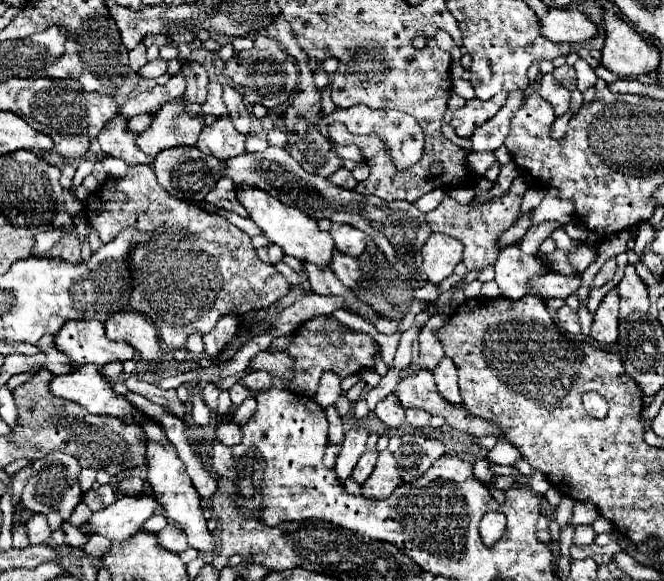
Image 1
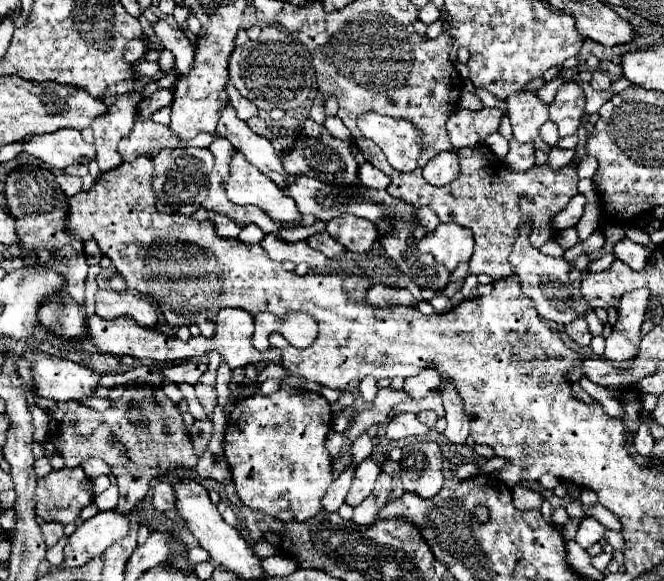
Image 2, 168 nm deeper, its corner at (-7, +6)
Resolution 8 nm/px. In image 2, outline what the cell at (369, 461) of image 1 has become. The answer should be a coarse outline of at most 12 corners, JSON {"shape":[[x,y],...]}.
{"shape":[[366,459],[354,473],[346,505],[360,505],[372,493],[380,467]]}

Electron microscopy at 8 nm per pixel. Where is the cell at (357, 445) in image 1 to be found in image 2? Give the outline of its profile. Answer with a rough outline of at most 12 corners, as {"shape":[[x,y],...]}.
{"shape":[[348,467],[328,487],[322,509],[334,513],[342,507],[352,485],[354,469]]}

